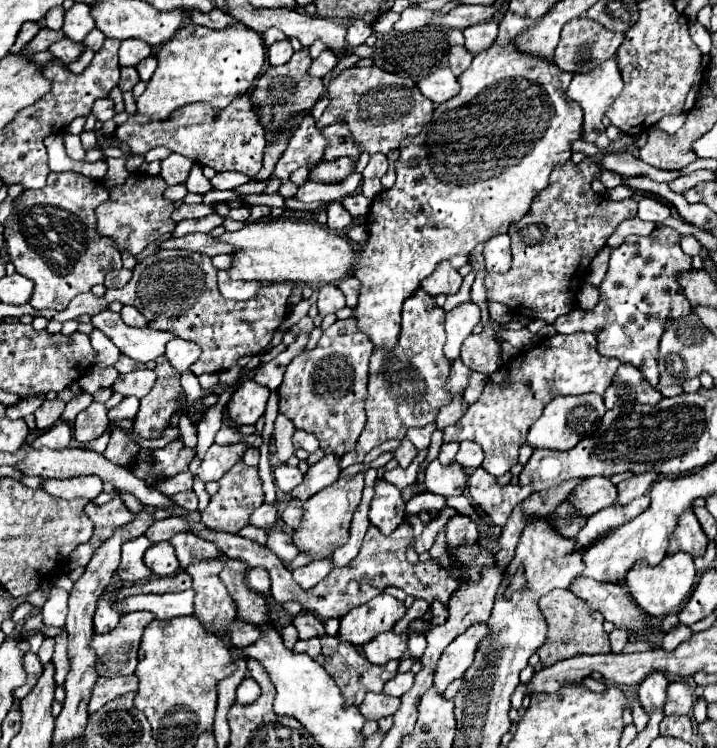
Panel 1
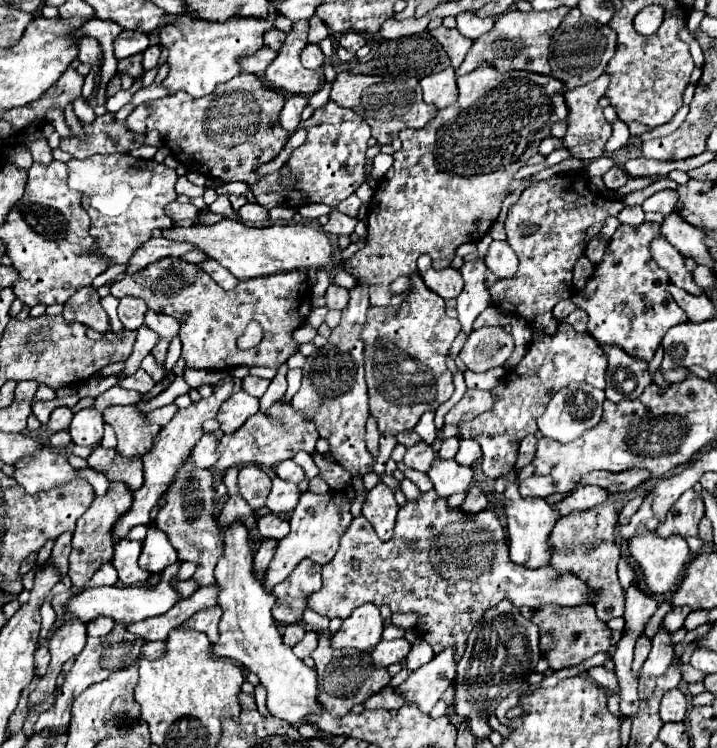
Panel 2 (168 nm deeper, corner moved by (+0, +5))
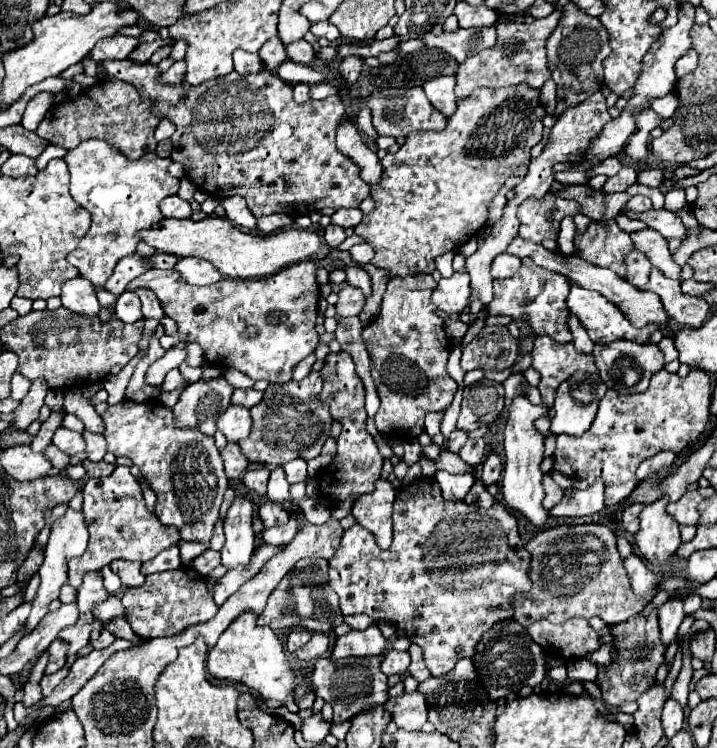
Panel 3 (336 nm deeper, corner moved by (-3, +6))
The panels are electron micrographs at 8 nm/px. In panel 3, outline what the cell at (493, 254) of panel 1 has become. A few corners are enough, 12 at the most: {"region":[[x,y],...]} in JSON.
{"region":[[509,253],[493,259],[493,279],[505,279],[517,273],[521,259]]}

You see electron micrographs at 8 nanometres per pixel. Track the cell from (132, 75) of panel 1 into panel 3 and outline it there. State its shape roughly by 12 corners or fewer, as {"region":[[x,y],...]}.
{"region":[[143,31],[133,61],[147,63],[163,45],[173,45],[175,39],[163,39],[157,31]]}

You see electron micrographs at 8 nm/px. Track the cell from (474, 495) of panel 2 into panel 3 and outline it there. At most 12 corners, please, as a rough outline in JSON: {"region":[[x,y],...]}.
{"region":[[495,451],[485,459],[481,481],[493,485],[503,471],[503,459]]}

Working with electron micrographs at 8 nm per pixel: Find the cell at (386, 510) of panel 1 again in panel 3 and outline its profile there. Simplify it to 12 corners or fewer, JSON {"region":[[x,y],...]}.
{"region":[[379,479],[375,491],[351,509],[381,549],[393,539],[393,485]]}

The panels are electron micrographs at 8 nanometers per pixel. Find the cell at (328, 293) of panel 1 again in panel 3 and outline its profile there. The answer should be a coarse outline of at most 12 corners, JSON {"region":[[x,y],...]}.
{"region":[[345,285],[339,291],[337,315],[359,315],[365,297]]}

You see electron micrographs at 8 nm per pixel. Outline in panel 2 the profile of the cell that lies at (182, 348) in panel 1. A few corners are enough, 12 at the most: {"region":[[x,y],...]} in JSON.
{"region":[[146,312],[146,326],[162,340],[180,334],[180,322],[166,314]]}

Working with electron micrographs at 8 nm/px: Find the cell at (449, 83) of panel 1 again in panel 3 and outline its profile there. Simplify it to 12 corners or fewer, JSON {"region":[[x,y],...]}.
{"region":[[455,75],[423,85],[431,105],[445,117],[457,109]]}

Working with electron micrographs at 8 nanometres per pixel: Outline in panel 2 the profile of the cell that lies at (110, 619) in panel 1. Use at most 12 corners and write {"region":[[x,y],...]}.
{"region":[[94,618],[86,624],[88,636],[106,636],[114,628],[112,618]]}

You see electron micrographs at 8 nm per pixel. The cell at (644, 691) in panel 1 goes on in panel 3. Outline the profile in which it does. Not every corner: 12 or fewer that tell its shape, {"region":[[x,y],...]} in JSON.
{"region":[[669,597],[659,607],[665,645],[685,619],[683,599]]}

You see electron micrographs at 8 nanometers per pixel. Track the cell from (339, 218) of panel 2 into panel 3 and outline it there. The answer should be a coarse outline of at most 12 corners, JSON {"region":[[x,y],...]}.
{"region":[[325,227],[325,241],[339,247],[345,241],[343,227]]}

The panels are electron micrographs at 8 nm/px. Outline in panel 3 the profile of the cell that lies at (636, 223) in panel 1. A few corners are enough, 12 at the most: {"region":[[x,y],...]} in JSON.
{"region":[[643,195],[629,199],[631,211],[643,213],[651,209],[651,199]]}

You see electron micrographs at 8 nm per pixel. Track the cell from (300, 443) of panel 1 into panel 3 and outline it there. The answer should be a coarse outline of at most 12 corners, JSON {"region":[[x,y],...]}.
{"region":[[317,371],[269,385],[251,409],[249,461],[315,459],[333,417]]}

